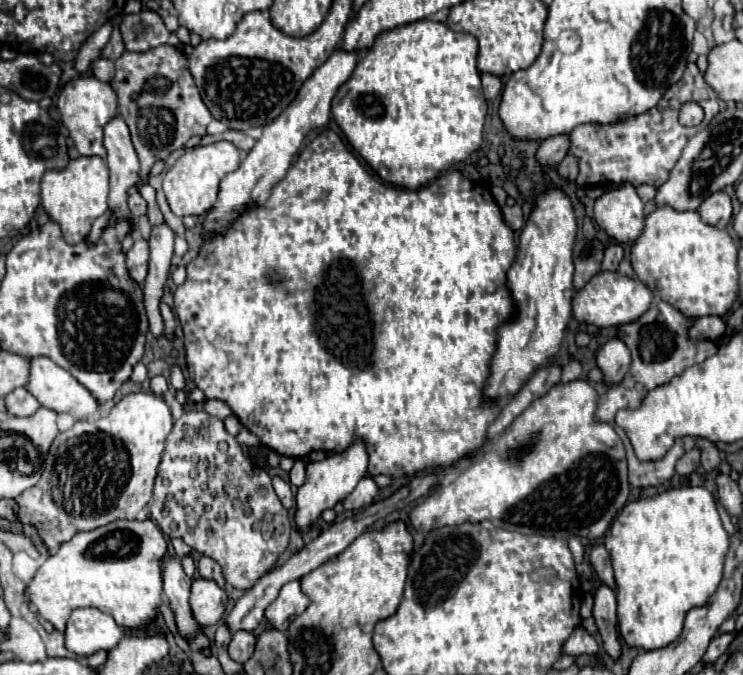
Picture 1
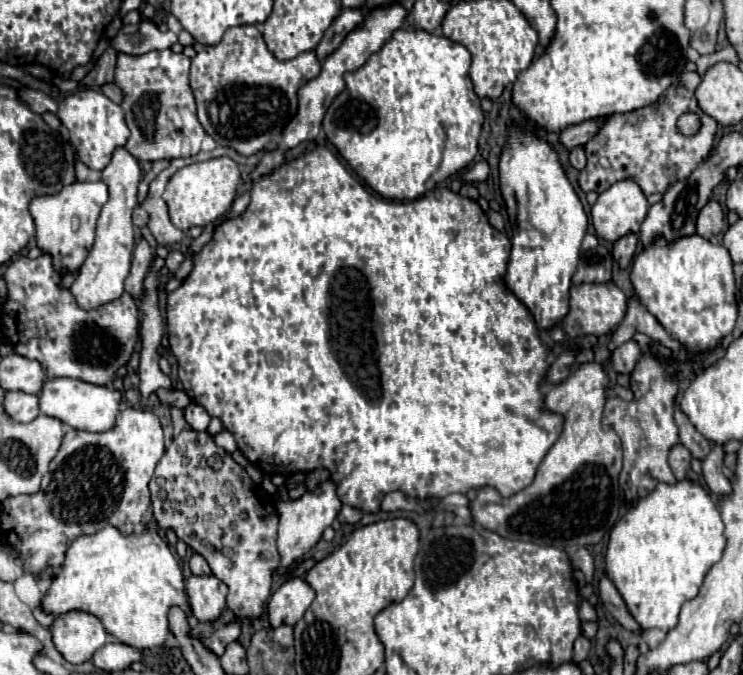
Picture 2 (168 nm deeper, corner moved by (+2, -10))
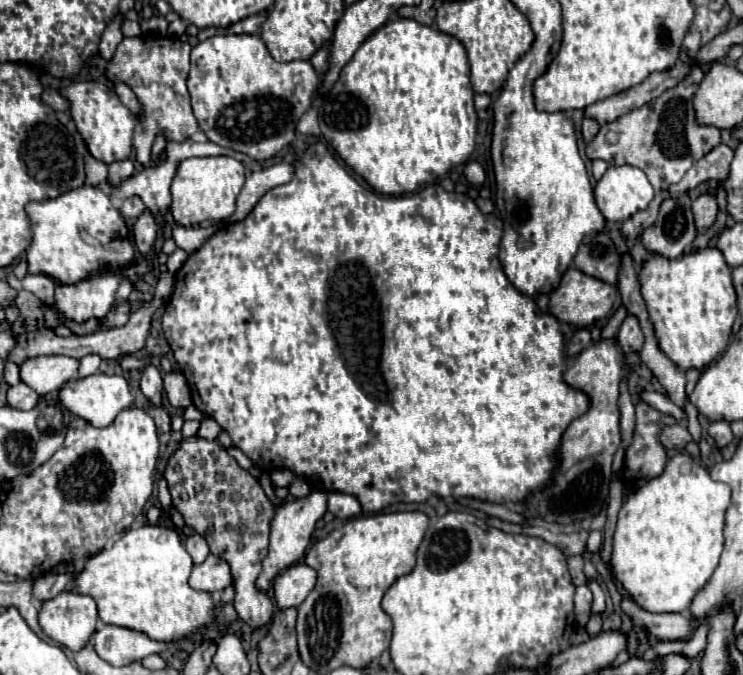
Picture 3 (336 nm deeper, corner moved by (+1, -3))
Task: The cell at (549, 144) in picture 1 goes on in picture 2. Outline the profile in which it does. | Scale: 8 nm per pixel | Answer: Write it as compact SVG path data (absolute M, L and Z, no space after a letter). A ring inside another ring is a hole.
M594 118L594 120L584 120L576 126L570 126L560 134L560 142L568 150L572 150L574 146L586 144L592 136L596 136L596 132L602 128L602 124L604 124L604 118Z

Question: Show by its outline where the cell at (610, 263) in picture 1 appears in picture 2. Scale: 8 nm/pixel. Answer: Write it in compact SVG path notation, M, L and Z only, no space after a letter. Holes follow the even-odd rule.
M630 232L630 234L626 234L626 236L622 236L620 240L614 242L612 256L614 256L614 260L618 262L618 266L622 270L630 266L632 258L634 258L634 252L636 252L636 246L638 246L638 240L640 240L640 236L634 234L634 232Z

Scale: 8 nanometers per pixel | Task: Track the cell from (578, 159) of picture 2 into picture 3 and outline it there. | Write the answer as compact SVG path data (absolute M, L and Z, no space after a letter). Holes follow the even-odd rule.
M585 119L585 121L583 121L583 125L581 125L581 135L583 135L583 141L585 141L585 143L589 143L589 141L597 135L597 131L599 131L597 121L593 121L593 119Z

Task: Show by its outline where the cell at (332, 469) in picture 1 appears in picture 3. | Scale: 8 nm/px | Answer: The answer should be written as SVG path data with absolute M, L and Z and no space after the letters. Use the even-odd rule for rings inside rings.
M313 489L307 497L301 497L301 499L291 499L289 501L283 501L281 505L277 505L277 513L275 513L275 519L271 523L271 539L269 539L269 553L263 561L263 569L261 569L261 575L257 579L257 587L267 591L273 583L273 579L287 567L291 567L293 563L297 563L303 555L305 555L305 549L309 547L311 543L311 535L315 531L315 525L317 521L327 513L327 493L325 491L319 491L319 489Z

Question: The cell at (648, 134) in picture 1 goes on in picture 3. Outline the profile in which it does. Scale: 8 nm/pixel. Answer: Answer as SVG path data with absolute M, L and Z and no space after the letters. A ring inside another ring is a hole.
M695 65L695 69L691 69L691 73L687 73L687 77L679 85L667 89L655 101L649 101L647 105L625 113L613 123L603 125L595 135L595 139L587 145L585 149L587 157L591 161L603 159L613 167L619 165L639 167L641 171L645 171L649 183L657 191L667 189L673 183L679 183L683 175L693 167L693 163L697 163L703 155L707 155L713 147L721 143L719 129L711 125L699 125L695 117L691 97L701 79L703 71L699 65ZM609 133L615 135L615 143L607 141Z

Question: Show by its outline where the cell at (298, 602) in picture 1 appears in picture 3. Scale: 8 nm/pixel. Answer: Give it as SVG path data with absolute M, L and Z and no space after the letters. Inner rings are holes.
M295 563L285 569L273 583L273 597L277 607L299 607L307 599L307 593L311 593L315 587L315 579L317 573L305 563Z

